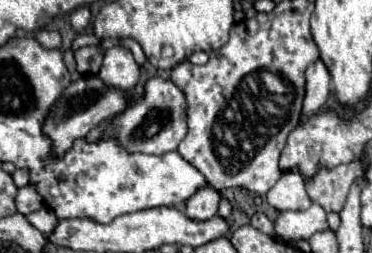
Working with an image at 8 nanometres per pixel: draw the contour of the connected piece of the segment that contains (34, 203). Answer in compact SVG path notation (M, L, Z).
M28 183L28 185L18 189L18 195L16 195L16 211L18 213L28 215L28 213L40 209L42 205L44 205L42 195L38 193L38 189L34 189L32 183Z

